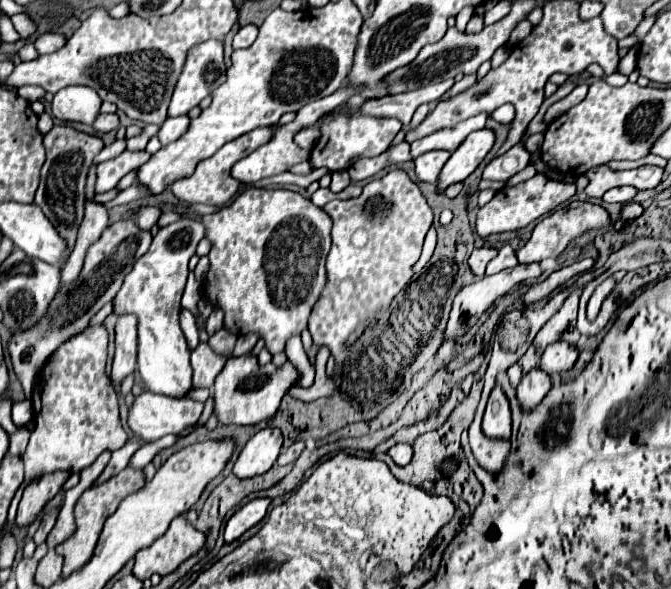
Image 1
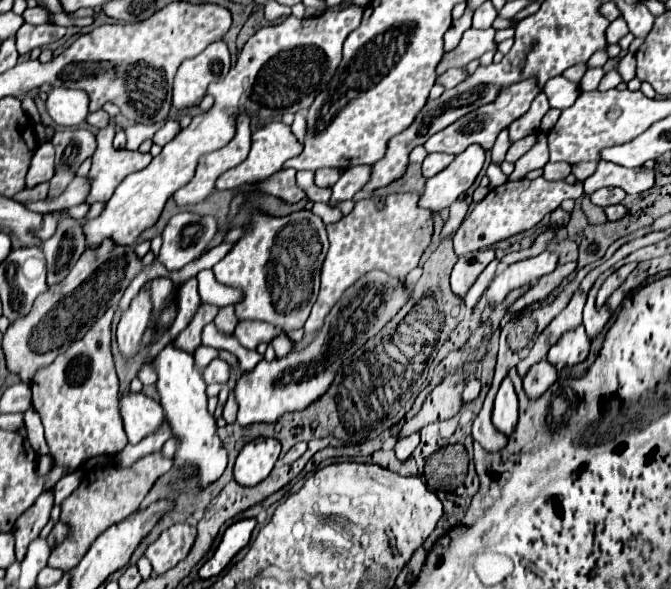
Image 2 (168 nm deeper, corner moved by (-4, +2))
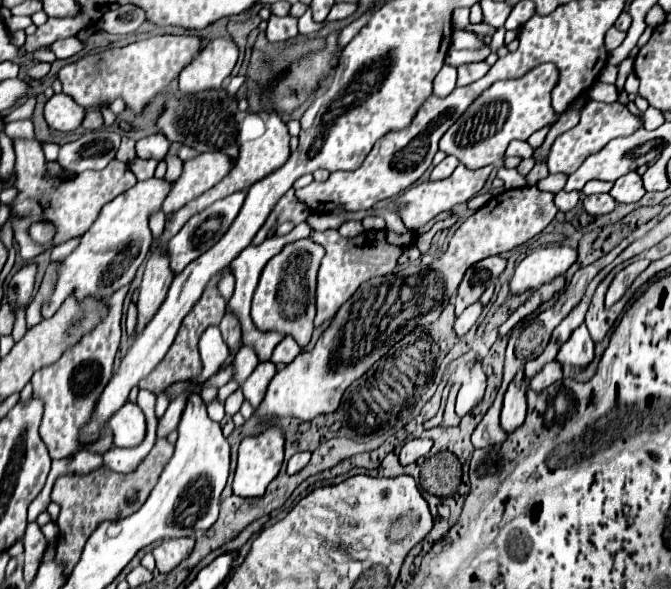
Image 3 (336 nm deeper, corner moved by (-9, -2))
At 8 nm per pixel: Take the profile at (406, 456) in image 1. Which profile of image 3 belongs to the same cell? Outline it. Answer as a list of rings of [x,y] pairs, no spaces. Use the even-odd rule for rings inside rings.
[[[420,438],[420,440],[410,440],[410,442],[406,442],[406,444],[402,446],[402,452],[400,452],[400,464],[402,464],[402,466],[408,466],[408,464],[416,462],[418,458],[426,456],[426,454],[430,452],[430,448],[432,448],[432,440]]]

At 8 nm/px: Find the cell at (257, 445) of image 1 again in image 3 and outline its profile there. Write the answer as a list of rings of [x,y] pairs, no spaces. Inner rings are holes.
[[[270,426],[256,436],[246,436],[240,442],[238,464],[236,464],[234,482],[232,482],[232,488],[234,488],[236,496],[242,496],[242,498],[262,498],[264,496],[268,484],[276,478],[276,474],[282,466],[284,442],[286,442],[286,438],[284,438],[284,434],[278,426]]]

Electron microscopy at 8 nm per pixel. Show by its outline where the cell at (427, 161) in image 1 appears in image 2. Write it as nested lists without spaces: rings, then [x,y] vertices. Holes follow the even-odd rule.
[[[427,154],[427,158],[423,160],[423,176],[431,178],[435,174],[439,174],[443,168],[447,168],[453,162],[453,154]]]

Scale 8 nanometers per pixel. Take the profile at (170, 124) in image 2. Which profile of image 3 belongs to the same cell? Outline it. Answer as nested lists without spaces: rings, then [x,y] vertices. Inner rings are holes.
[[[152,134],[146,138],[140,138],[136,142],[136,156],[138,158],[164,158],[168,152],[168,142],[162,138],[162,134]]]

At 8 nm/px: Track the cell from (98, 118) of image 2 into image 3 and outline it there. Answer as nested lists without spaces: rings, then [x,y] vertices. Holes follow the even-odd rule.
[[[86,110],[86,116],[84,116],[84,120],[82,120],[82,126],[86,128],[86,130],[96,130],[96,128],[100,128],[104,124],[104,120],[102,120],[102,114],[100,114],[100,110]]]

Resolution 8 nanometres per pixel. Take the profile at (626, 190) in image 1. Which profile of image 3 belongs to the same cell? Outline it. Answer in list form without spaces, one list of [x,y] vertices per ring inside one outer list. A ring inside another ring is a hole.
[[[610,194],[586,196],[582,204],[584,204],[584,210],[590,216],[602,216],[602,214],[608,214],[608,212],[612,212],[616,208],[616,202],[614,202],[614,198],[610,198]]]

